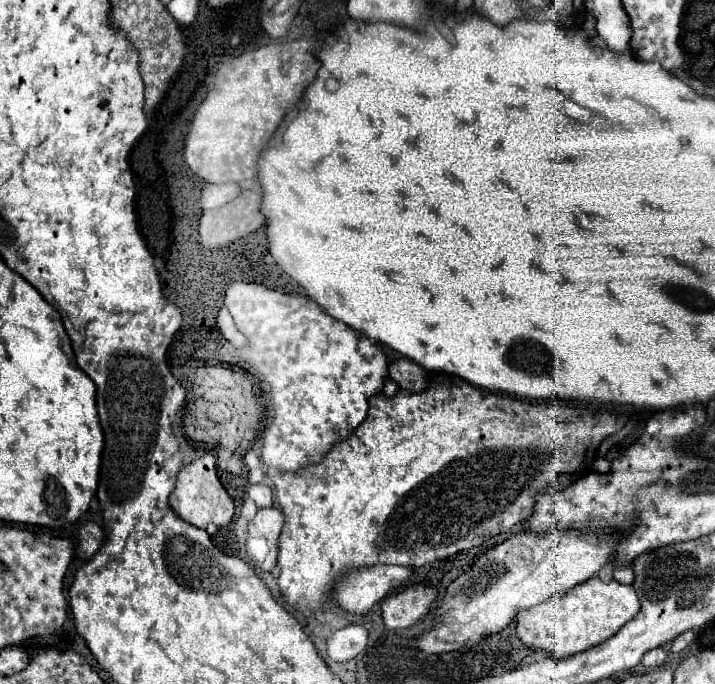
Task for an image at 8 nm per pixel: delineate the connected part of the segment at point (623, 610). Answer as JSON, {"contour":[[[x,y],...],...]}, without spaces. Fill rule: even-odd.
{"contour":[[[591,577],[591,581],[575,585],[575,589],[563,597],[553,597],[531,609],[519,611],[515,617],[515,633],[525,647],[535,651],[543,649],[555,659],[563,659],[611,639],[637,613],[639,599],[633,587],[621,585],[615,579],[603,581],[601,577]]]}

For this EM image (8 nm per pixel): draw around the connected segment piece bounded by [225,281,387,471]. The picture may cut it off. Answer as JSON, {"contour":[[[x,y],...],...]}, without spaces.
{"contour":[[[235,281],[227,289],[225,305],[233,315],[237,329],[249,339],[249,347],[237,349],[237,355],[241,355],[249,371],[259,375],[271,391],[273,415],[263,437],[263,463],[283,471],[297,471],[307,463],[321,461],[335,441],[349,437],[365,419],[369,397],[381,391],[383,379],[387,377],[387,357],[375,341],[327,315],[309,297],[285,295],[281,291],[267,289],[265,285]]]}

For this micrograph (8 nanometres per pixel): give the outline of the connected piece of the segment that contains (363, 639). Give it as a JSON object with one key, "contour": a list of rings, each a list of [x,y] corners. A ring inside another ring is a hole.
{"contour":[[[347,625],[333,633],[333,637],[327,641],[329,657],[333,661],[349,661],[357,657],[367,647],[369,633],[363,625]]]}

